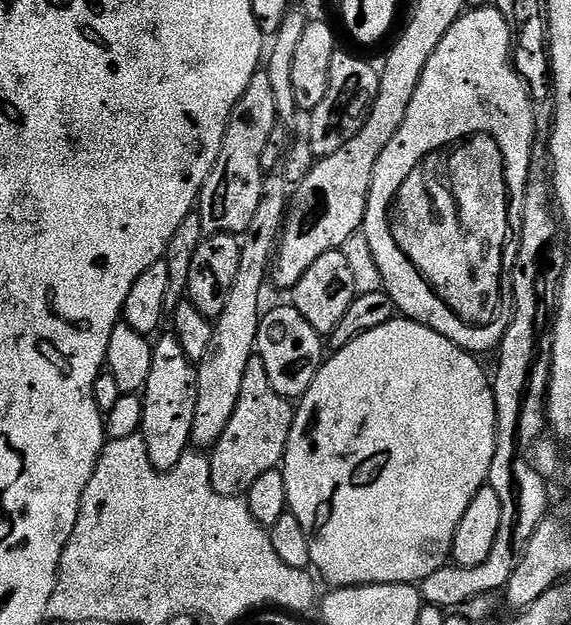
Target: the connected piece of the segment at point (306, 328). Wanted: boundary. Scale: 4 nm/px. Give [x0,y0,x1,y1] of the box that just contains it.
[255,306,327,402]

